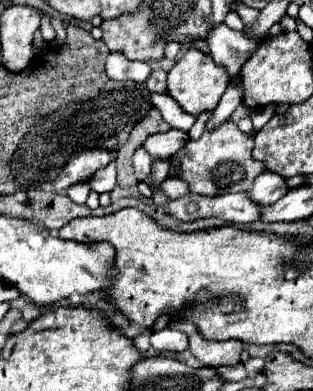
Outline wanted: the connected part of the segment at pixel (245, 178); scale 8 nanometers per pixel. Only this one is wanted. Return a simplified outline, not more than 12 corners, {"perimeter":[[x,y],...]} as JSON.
{"perimeter":[[233,122],[173,158],[197,194],[245,192],[265,172]]}

